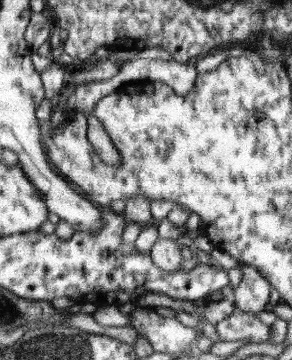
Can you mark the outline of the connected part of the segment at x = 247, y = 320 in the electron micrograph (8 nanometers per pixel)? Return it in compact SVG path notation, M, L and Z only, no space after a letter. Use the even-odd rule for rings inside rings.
M234 310L228 318L220 320L215 329L220 339L226 342L236 340L245 340L252 344L271 342L272 328L260 321L258 314Z

